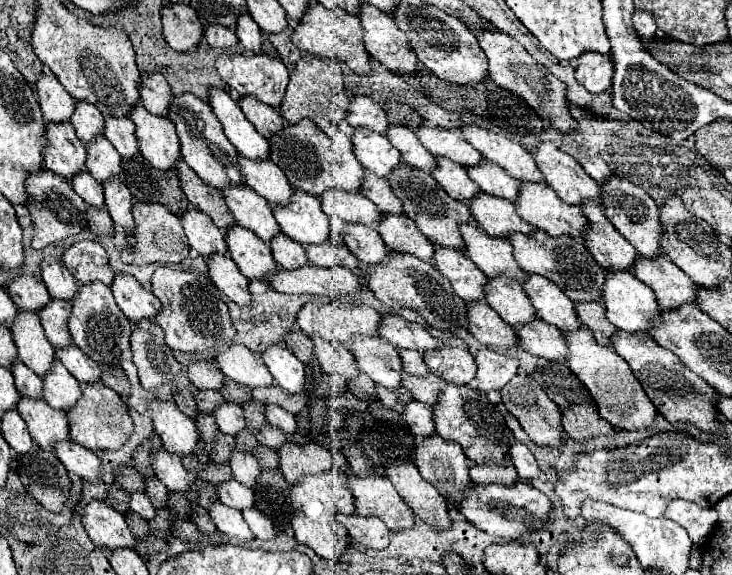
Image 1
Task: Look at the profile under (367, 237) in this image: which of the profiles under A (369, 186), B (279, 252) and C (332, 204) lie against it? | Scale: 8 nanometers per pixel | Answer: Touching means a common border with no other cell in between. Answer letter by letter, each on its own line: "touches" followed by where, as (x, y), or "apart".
A: apart
B: apart
C: touches (360, 224)

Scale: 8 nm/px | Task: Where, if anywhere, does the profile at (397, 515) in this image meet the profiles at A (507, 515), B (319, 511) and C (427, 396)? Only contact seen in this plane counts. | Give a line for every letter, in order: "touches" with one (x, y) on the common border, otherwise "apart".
A: apart
B: touches (353, 499)
C: apart

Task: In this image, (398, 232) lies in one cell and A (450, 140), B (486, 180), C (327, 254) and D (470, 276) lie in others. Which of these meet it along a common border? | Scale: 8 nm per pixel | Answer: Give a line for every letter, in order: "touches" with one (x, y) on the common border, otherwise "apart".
A: apart
B: apart
C: apart
D: touches (433, 253)

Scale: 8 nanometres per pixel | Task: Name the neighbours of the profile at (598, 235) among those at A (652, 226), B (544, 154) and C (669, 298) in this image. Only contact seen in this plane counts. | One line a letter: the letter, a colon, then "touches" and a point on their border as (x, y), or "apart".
A: touches (617, 229)
B: touches (590, 199)
C: touches (633, 261)

